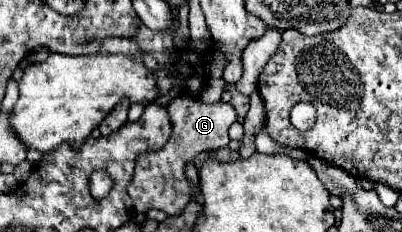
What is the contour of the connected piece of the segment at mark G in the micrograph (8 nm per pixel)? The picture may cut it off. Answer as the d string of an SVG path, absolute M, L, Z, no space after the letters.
M185 94L173 98L167 104L171 118L171 136L167 144L157 152L145 152L135 162L135 174L129 184L129 196L137 212L147 212L151 208L163 210L165 214L181 214L187 202L193 198L193 186L185 176L185 168L201 152L225 148L229 144L229 126L237 120L237 112L231 102L205 104Z

